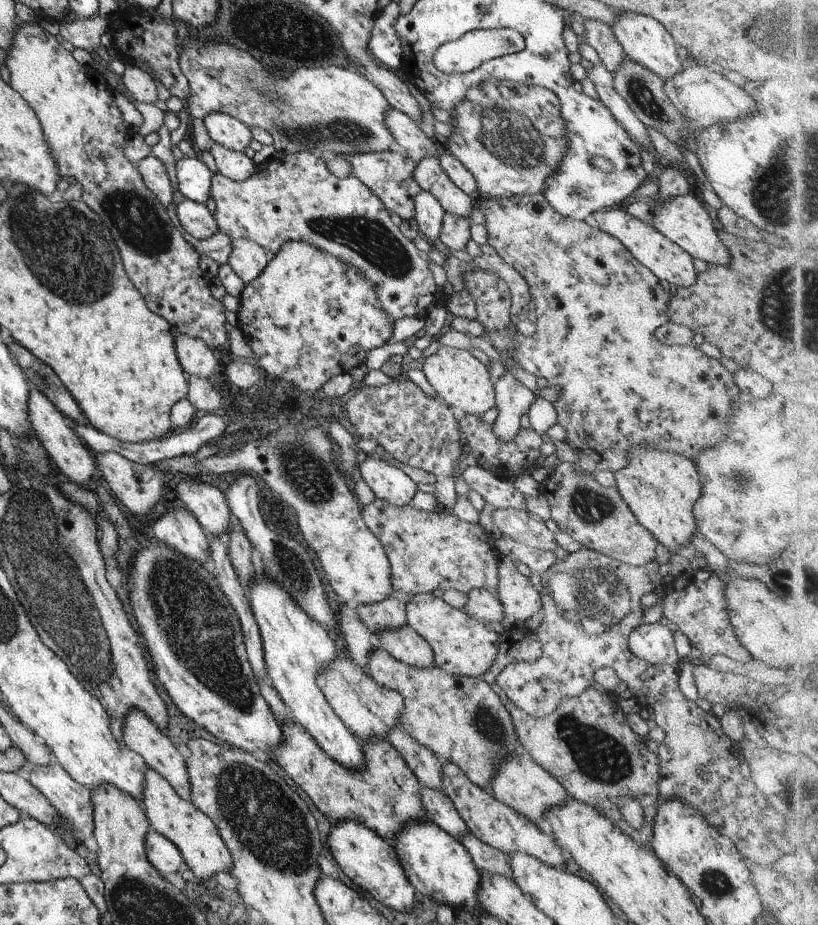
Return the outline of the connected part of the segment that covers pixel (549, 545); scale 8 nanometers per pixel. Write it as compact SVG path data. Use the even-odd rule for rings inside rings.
M496 509L490 517L503 536L532 549L552 551L557 545L553 540L554 534L545 527L544 521L525 509Z

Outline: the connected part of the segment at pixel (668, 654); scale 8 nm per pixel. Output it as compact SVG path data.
M659 623L635 627L628 634L628 647L633 656L649 664L667 664L677 671L679 660L673 647L673 632Z

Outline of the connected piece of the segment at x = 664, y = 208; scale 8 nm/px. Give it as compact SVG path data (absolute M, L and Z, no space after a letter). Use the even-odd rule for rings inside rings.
M695 190L684 195L666 198L652 210L651 225L672 243L677 244L692 258L699 258L707 264L726 265L729 262L729 253L726 246L720 241L718 233L713 227L703 202Z

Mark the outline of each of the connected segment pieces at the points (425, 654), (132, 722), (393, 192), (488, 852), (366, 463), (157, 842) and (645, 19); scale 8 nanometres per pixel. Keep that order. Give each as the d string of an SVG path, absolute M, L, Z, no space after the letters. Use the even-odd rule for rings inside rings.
M406 622L395 630L377 631L374 642L407 666L427 668L433 665L431 647Z
M129 709L122 720L122 740L121 742L136 752L144 760L147 767L152 768L158 775L161 775L170 785L171 788L183 800L190 802L190 786L185 770L183 756L175 749L174 743L165 735L158 726L155 726L137 709Z
M389 150L341 156L350 162L350 176L358 178L374 195L377 195L389 214L397 214L403 220L414 218L413 196L420 188L413 178L414 162L409 157Z
M465 833L458 838L463 848L469 853L474 868L481 873L497 873L512 878L508 858L501 851L482 843L471 833Z
M367 456L358 464L358 469L364 483L373 491L374 498L386 500L390 505L408 504L417 491L411 478L383 459Z
M155 831L145 833L143 848L149 864L160 874L177 872L183 861L175 845Z
M623 11L617 15L610 26L618 45L625 56L638 62L650 73L656 74L661 80L672 77L683 68L675 53L674 40L671 35L654 18L637 14L631 11Z

